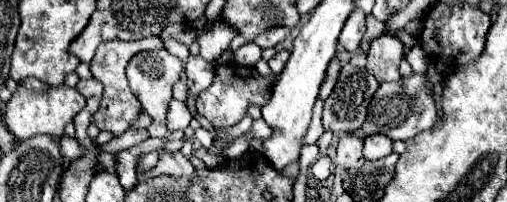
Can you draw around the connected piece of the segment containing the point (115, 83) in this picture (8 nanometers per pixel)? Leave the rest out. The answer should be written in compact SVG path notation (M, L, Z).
M152 37L148 39L140 39L140 41L128 41L128 43L122 43L122 41L110 41L110 43L102 43L90 63L90 71L92 75L104 83L104 95L102 95L102 103L100 103L100 109L92 115L92 123L100 129L100 131L112 131L114 135L122 135L130 121L134 121L140 113L140 103L136 99L136 95L130 91L130 87L126 85L126 65L128 61L144 51L144 49L150 49L152 47Z

